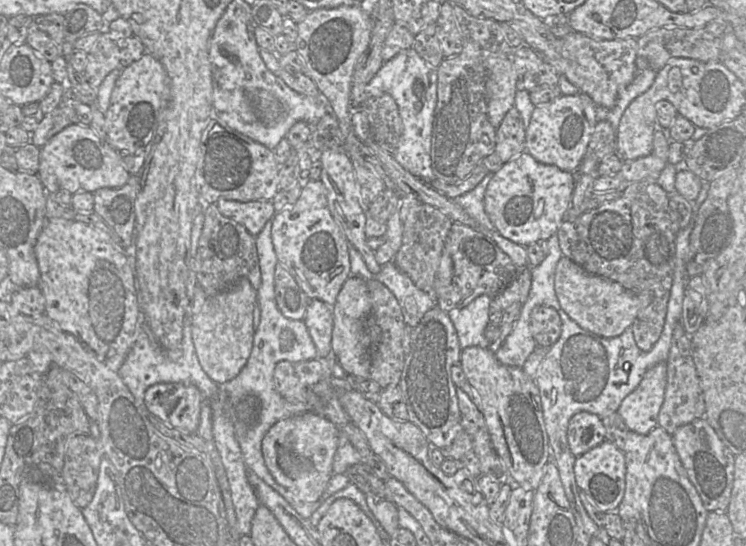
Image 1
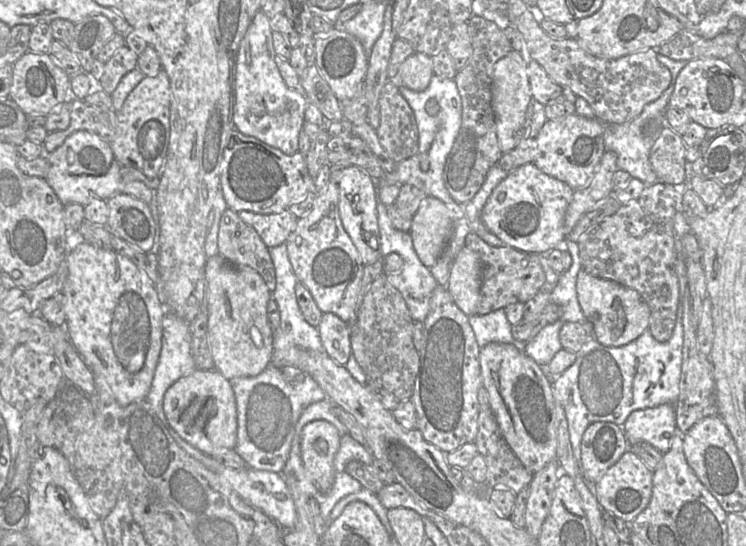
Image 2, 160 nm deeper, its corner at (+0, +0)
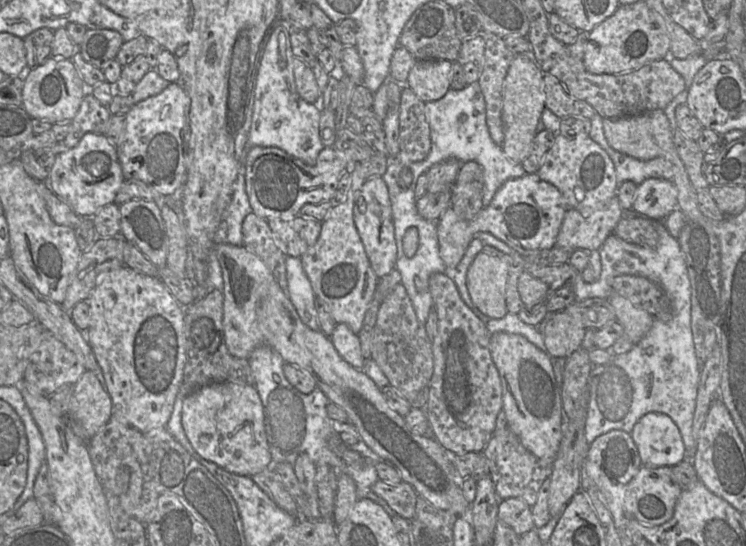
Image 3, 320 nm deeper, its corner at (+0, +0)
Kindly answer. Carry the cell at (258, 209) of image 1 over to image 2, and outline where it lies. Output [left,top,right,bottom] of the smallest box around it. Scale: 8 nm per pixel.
[237,210,298,248]

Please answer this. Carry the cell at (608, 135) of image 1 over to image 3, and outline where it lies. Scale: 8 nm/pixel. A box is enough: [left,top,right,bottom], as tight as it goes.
[556,196,629,252]

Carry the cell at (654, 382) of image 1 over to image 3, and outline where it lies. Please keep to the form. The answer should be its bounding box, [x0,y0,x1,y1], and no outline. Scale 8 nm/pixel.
[630,412,685,466]

